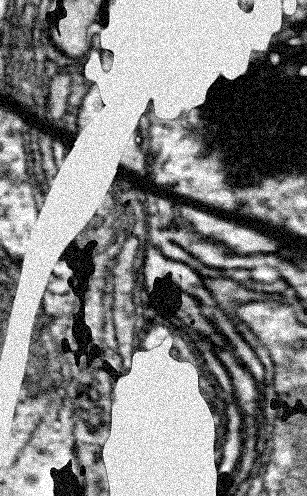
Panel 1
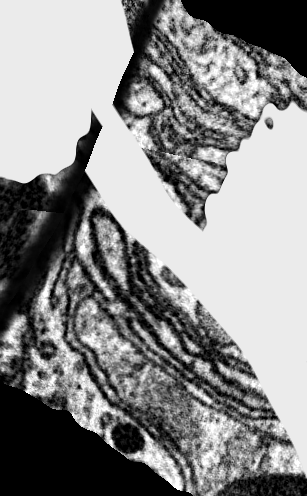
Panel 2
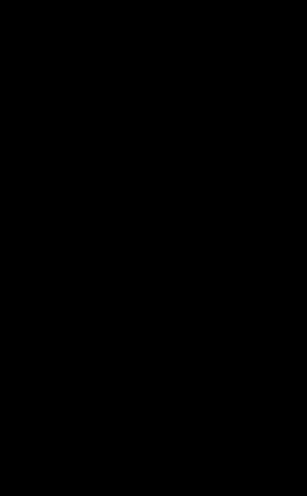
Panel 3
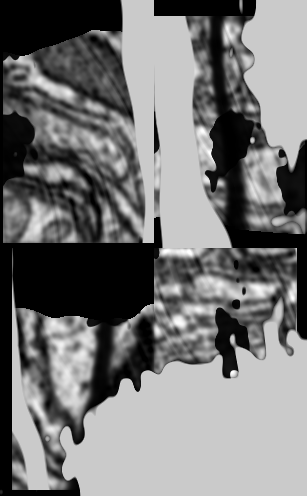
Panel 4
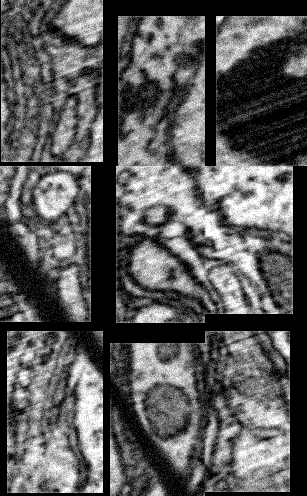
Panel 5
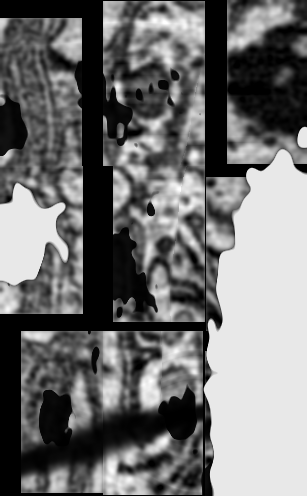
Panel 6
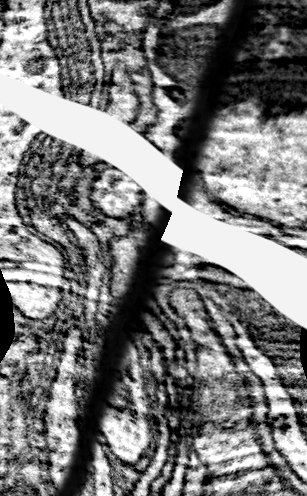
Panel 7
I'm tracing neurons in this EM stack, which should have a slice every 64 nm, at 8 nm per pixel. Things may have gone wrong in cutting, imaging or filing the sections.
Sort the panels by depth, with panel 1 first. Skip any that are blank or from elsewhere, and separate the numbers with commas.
1, 2, 4, 5, 6, 7

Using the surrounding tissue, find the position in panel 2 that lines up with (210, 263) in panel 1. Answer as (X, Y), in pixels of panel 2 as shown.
(65, 259)

